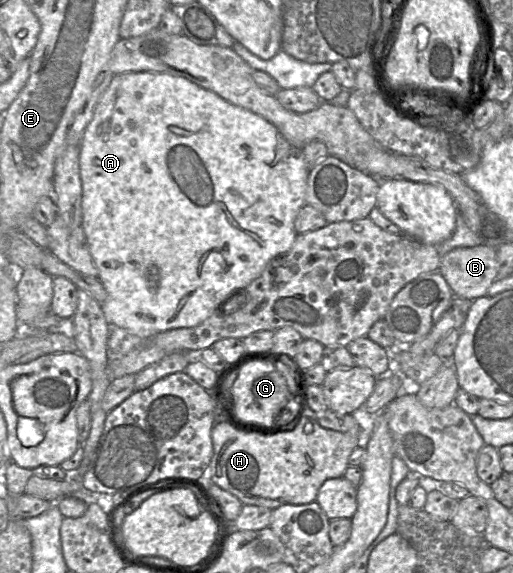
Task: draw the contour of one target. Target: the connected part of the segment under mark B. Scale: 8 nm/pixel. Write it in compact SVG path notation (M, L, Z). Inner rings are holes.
M482 244L475 247L455 248L440 257L438 272L443 276L455 297L476 300L487 296L487 291L497 279L497 247Z

